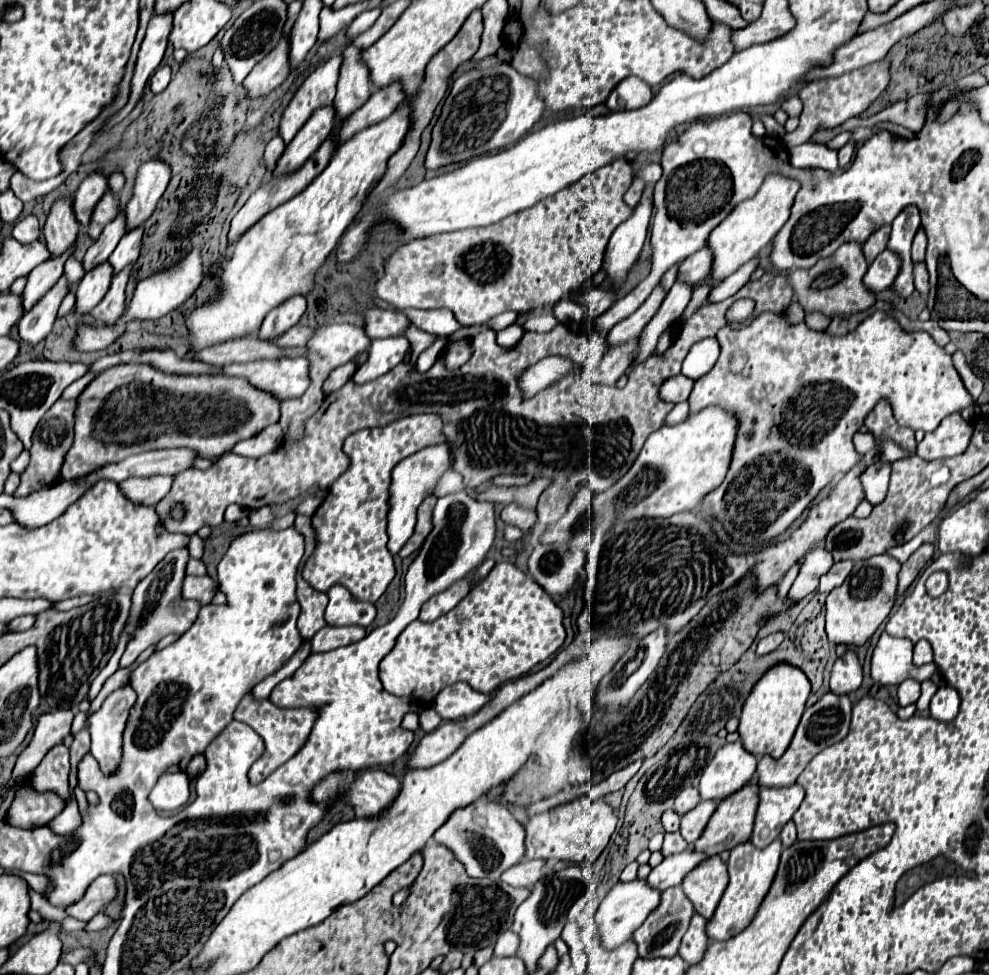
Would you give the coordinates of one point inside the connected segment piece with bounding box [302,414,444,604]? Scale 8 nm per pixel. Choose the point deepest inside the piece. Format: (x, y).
(351, 522)

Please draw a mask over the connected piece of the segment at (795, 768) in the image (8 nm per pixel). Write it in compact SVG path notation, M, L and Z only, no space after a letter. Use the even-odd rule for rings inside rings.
M826 692L814 706L806 708L800 726L788 746L788 750L776 760L772 756L762 756L758 760L758 786L792 786L796 782L796 778L800 776L800 772L808 766L808 762L822 752L824 748L840 742L842 738L846 738L848 730L850 730L850 718L852 718L852 698L848 694L834 694L834 692Z

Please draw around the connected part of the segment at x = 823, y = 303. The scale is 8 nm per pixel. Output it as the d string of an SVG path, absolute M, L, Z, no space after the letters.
M846 242L832 256L822 258L812 268L792 270L786 274L786 278L794 290L796 302L804 308L806 314L822 312L826 318L834 318L834 316L848 318L874 304L874 298L876 298L874 292L862 286L862 276L866 274L866 270L868 270L868 264L864 262L862 246L858 242Z

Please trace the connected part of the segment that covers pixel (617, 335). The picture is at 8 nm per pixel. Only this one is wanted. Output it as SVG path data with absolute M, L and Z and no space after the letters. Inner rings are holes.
M656 286L656 290L648 296L648 300L646 300L634 314L630 314L630 316L624 318L622 322L618 322L618 324L606 334L608 344L610 344L610 346L622 346L622 344L634 340L634 338L640 334L640 330L650 322L652 314L656 314L660 302L664 300L664 294L666 294L666 292L664 292L660 286Z

